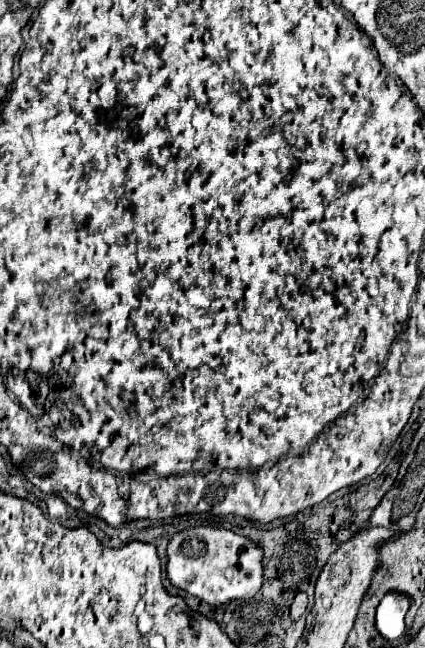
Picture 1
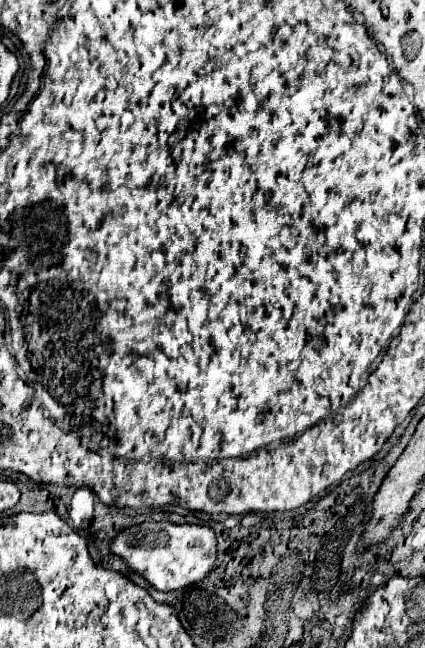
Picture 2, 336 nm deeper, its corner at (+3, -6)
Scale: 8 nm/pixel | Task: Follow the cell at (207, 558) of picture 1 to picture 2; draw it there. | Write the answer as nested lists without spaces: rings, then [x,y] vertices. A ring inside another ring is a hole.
[[[142,522],[116,534],[112,552],[128,562],[128,568],[140,572],[156,590],[172,592],[184,590],[192,584],[204,582],[216,562],[216,534],[210,526],[170,524],[170,522]]]

